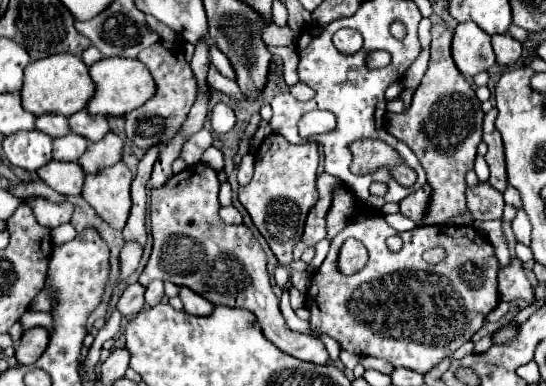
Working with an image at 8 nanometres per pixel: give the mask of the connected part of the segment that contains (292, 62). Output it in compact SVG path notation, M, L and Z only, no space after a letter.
M267 46L267 49L274 54L281 55L283 60L283 78L286 84L291 87L299 82L298 64L299 57L295 48Z

